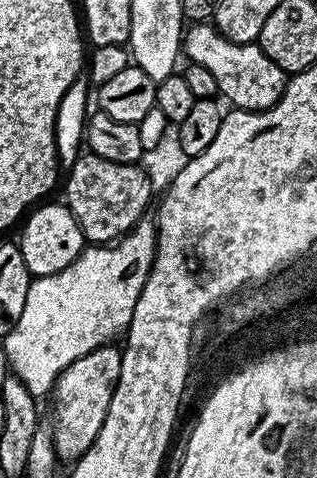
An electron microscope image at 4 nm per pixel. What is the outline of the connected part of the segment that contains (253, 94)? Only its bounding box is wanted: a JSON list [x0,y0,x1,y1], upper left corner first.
[183,24,289,110]

